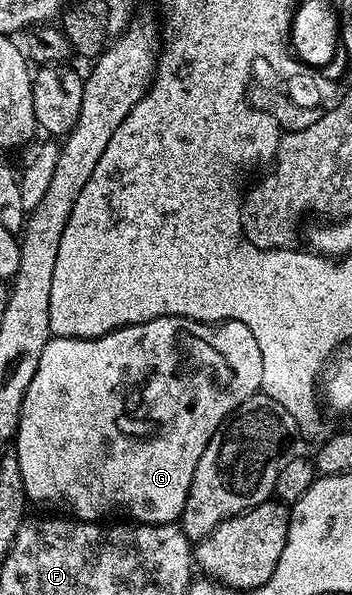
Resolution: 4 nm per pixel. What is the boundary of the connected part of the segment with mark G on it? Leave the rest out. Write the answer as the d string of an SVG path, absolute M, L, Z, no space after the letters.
M165 315L158 317L147 323L128 323L115 331L107 331L100 337L95 339L64 339L61 337L51 337L48 345L44 345L44 353L40 353L40 365L36 365L36 373L32 377L32 381L28 385L28 389L24 393L24 401L22 402L22 412L18 418L18 434L16 436L16 454L20 461L20 477L24 481L24 489L26 490L26 498L31 504L43 503L46 507L55 507L55 512L69 513L75 519L83 521L102 521L105 515L114 515L117 511L123 511L123 516L129 517L136 523L178 523L182 517L184 509L184 501L188 497L188 489L192 485L192 477L196 473L196 465L200 461L200 457L204 453L204 449L208 445L208 441L216 433L216 429L220 424L230 417L235 409L244 401L248 401L252 396L261 392L261 377L263 376L263 358L261 357L260 348L257 345L256 337L252 337L252 329L248 329L248 325L244 325L240 321L232 321L227 323L201 323L195 319L181 319L175 315Z

